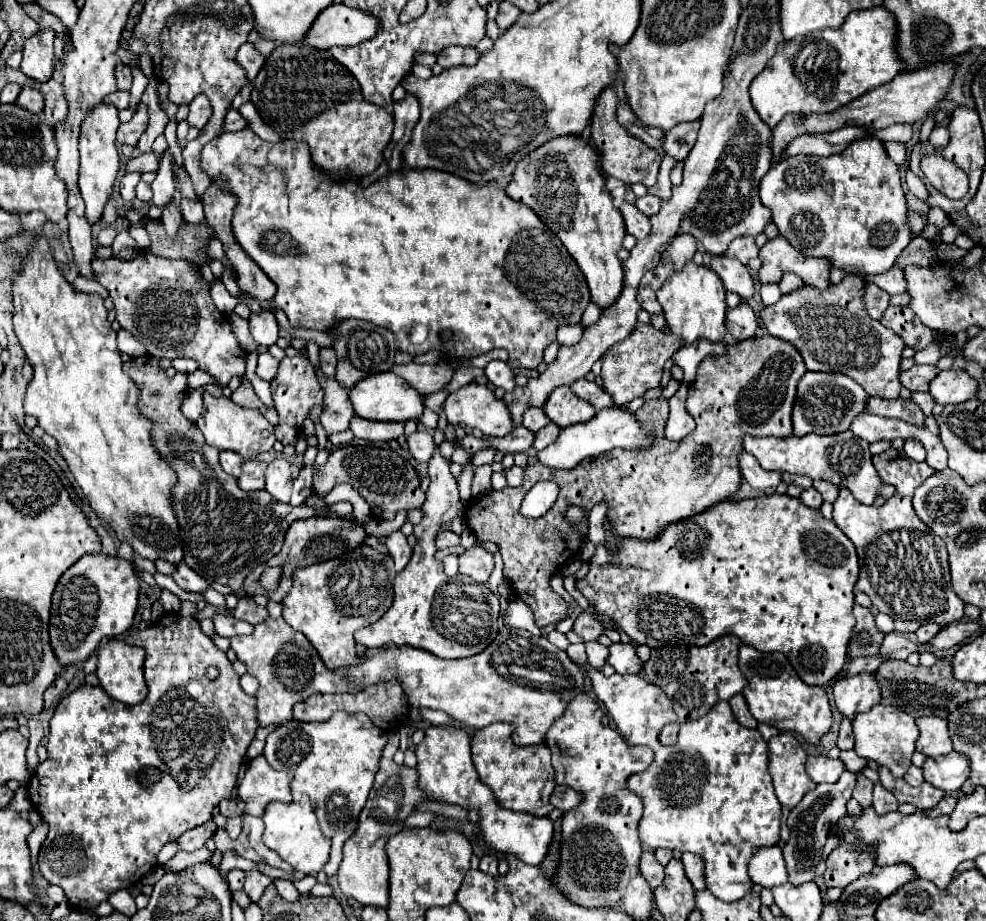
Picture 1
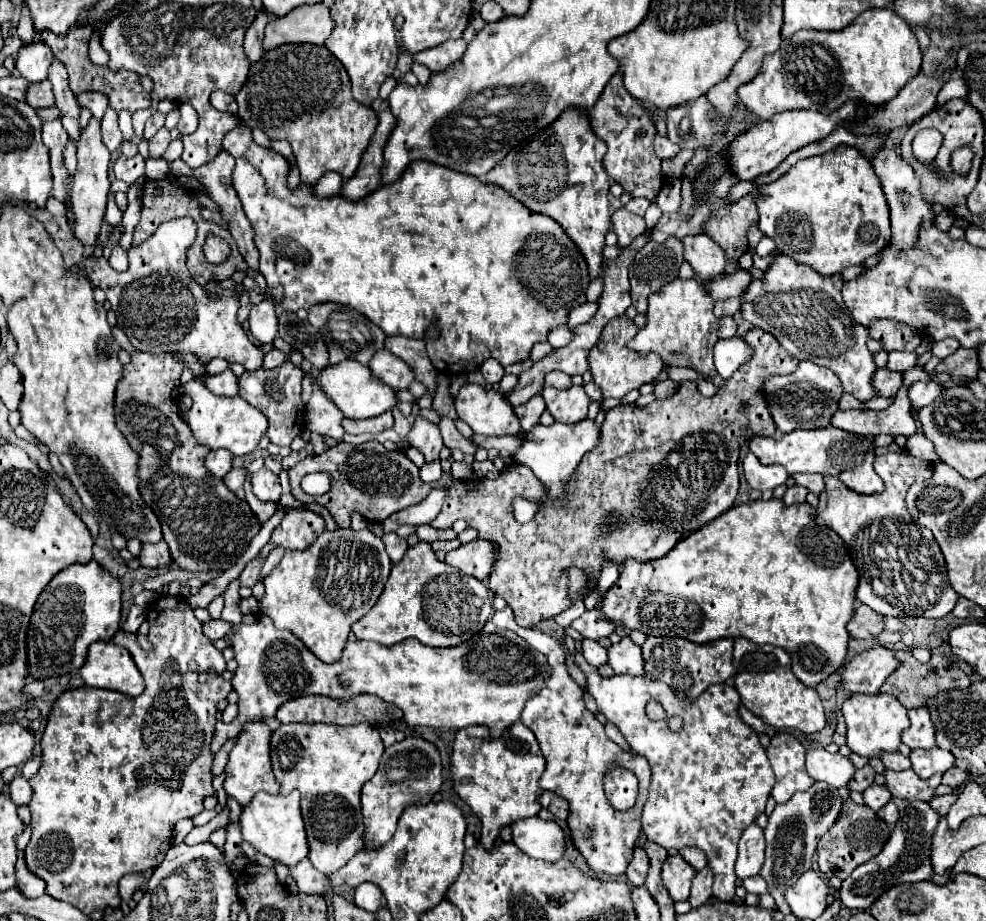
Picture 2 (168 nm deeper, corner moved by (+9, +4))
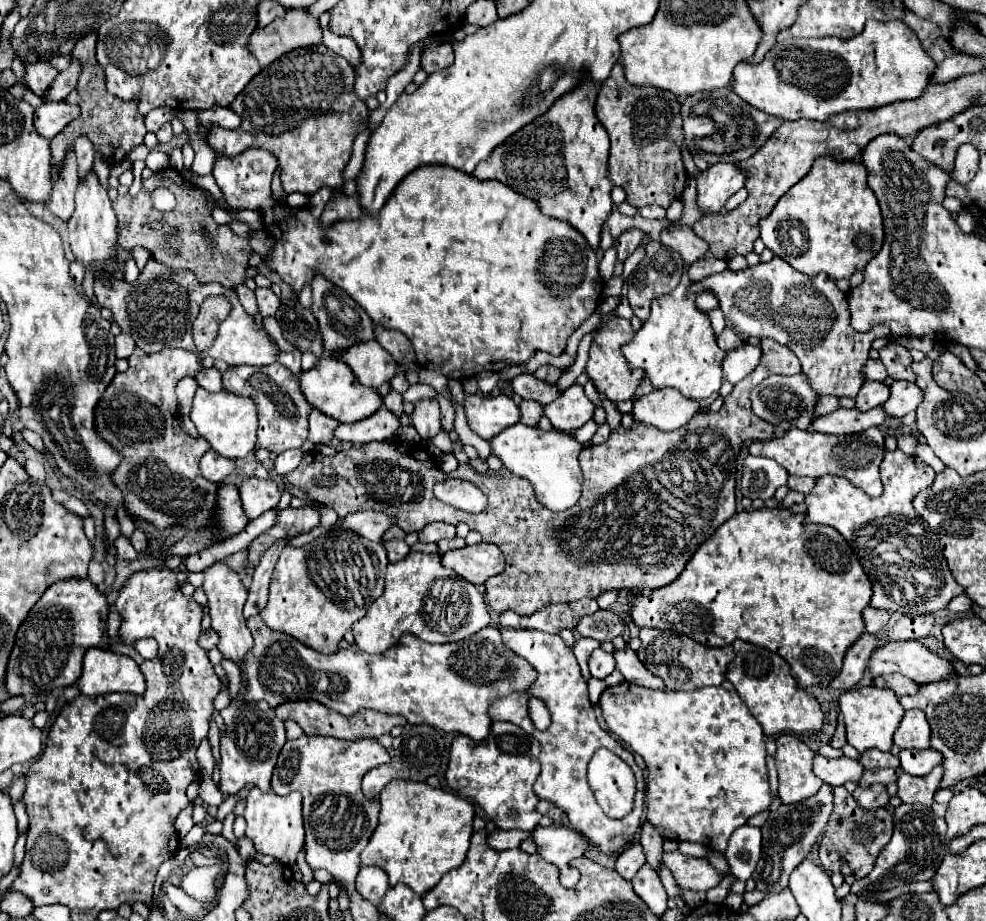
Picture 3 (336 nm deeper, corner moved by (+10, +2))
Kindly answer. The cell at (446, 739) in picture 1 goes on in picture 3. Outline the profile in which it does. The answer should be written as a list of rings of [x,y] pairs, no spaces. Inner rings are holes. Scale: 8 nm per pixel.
[[[536,826],[530,832],[530,838],[536,842],[538,854],[546,862],[558,866],[561,884],[566,888],[573,888],[578,883],[580,874],[569,863],[584,854],[588,846],[586,838],[564,826]]]

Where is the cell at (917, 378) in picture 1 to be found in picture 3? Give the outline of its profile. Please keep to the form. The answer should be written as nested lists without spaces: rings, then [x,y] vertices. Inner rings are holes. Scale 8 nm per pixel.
[[[866,380],[856,396],[856,406],[858,410],[870,410],[870,408],[876,408],[876,406],[882,406],[890,396],[890,390],[884,382],[872,382],[872,380]]]

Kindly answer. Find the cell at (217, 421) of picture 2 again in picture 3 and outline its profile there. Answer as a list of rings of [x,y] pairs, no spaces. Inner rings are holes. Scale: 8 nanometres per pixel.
[[[204,388],[196,390],[194,404],[190,410],[190,418],[198,430],[200,436],[204,436],[212,450],[226,456],[226,458],[244,458],[248,456],[256,446],[256,432],[258,432],[258,418],[256,418],[256,406],[252,400],[234,396],[226,390],[210,394]]]

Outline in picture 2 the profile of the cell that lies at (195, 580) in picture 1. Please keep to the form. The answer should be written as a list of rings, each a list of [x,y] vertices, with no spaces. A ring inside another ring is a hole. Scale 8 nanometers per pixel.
[[[161,540],[157,544],[141,544],[141,554],[139,554],[139,562],[143,566],[149,566],[149,568],[165,568],[165,566],[171,566],[171,556],[169,556],[169,550],[167,550],[167,544]]]

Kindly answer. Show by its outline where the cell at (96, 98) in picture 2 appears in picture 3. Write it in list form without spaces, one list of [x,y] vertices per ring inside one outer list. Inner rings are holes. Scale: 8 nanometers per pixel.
[[[44,102],[34,114],[34,128],[38,128],[38,134],[44,138],[52,140],[70,120],[76,120],[76,116],[78,106],[70,106],[66,102]]]

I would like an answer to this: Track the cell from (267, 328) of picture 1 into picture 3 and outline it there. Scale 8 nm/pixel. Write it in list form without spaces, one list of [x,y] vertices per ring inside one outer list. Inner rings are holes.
[[[258,288],[256,290],[256,300],[258,300],[258,310],[260,310],[260,316],[262,318],[268,318],[268,316],[274,316],[280,302],[278,298],[274,296],[274,292],[270,288]]]

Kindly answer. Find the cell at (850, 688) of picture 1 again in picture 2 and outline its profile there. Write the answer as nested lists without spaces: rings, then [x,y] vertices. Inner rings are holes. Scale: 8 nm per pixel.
[[[873,646],[855,656],[843,670],[841,684],[851,694],[877,694],[891,670],[899,666],[895,650]]]

